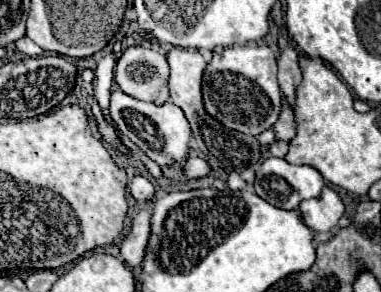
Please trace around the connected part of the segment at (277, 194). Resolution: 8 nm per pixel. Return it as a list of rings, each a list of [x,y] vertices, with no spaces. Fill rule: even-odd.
[[[267,158],[255,178],[255,194],[283,210],[295,210],[303,200],[317,198],[323,186],[323,176],[315,168],[293,166],[283,158]]]

